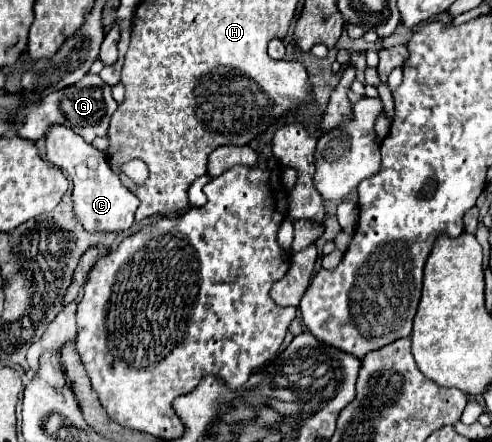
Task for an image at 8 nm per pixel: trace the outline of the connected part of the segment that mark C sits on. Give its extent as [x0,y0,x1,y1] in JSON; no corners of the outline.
[45,125,139,233]

